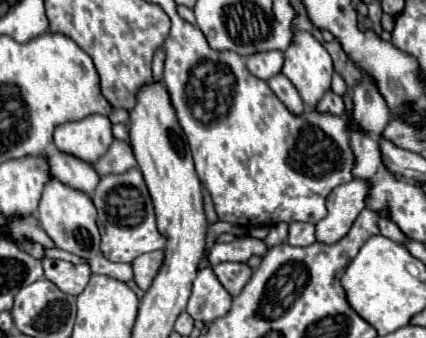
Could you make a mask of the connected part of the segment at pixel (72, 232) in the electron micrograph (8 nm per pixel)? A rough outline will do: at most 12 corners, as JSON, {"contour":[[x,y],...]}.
{"contour":[[46,182],[38,218],[54,246],[92,274],[132,280],[102,256],[96,208],[84,192]]}

